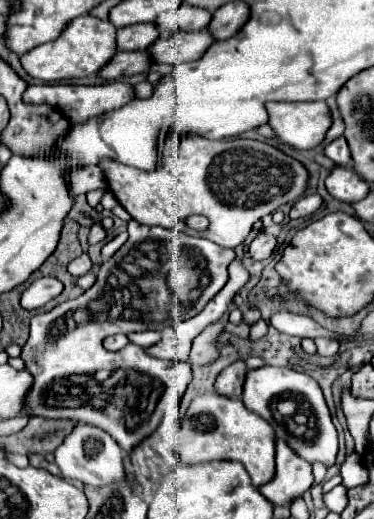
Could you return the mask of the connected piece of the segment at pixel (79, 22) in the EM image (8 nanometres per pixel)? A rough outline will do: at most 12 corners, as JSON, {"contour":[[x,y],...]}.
{"contour":[[73,20],[21,56],[45,82],[97,76],[117,54],[111,22]]}

